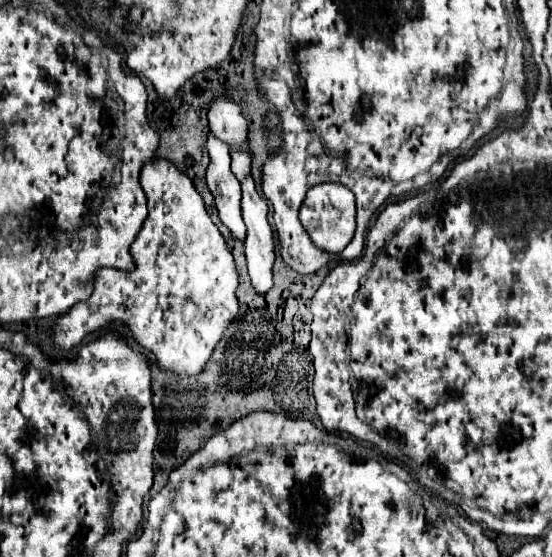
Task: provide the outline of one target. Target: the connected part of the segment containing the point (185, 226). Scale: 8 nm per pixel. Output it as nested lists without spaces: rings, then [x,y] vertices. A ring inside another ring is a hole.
[[[155,158],[153,162],[143,166],[141,186],[149,200],[149,216],[131,246],[131,254],[135,258],[135,270],[133,272],[119,272],[112,268],[97,270],[93,296],[85,302],[75,304],[65,316],[61,316],[55,322],[53,342],[55,348],[71,350],[85,338],[85,334],[101,330],[103,326],[109,326],[115,320],[121,320],[125,322],[125,326],[129,326],[135,340],[143,344],[143,348],[149,348],[155,354],[157,364],[161,368],[189,376],[199,374],[205,362],[209,360],[215,344],[219,342],[223,330],[231,324],[235,312],[239,312],[239,302],[235,298],[235,288],[237,288],[235,262],[225,246],[221,232],[209,218],[203,206],[203,198],[199,196],[187,174],[179,172],[171,162]],[[187,300],[193,300],[195,304],[195,312],[189,318],[185,318],[185,310],[183,310]]]

